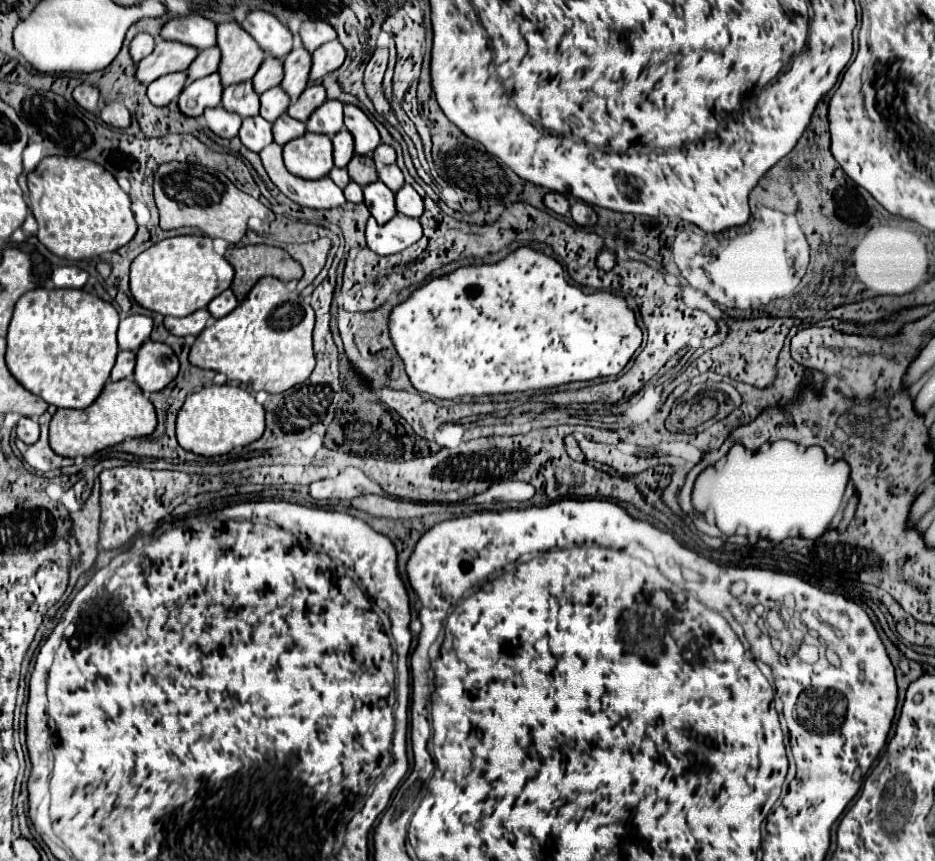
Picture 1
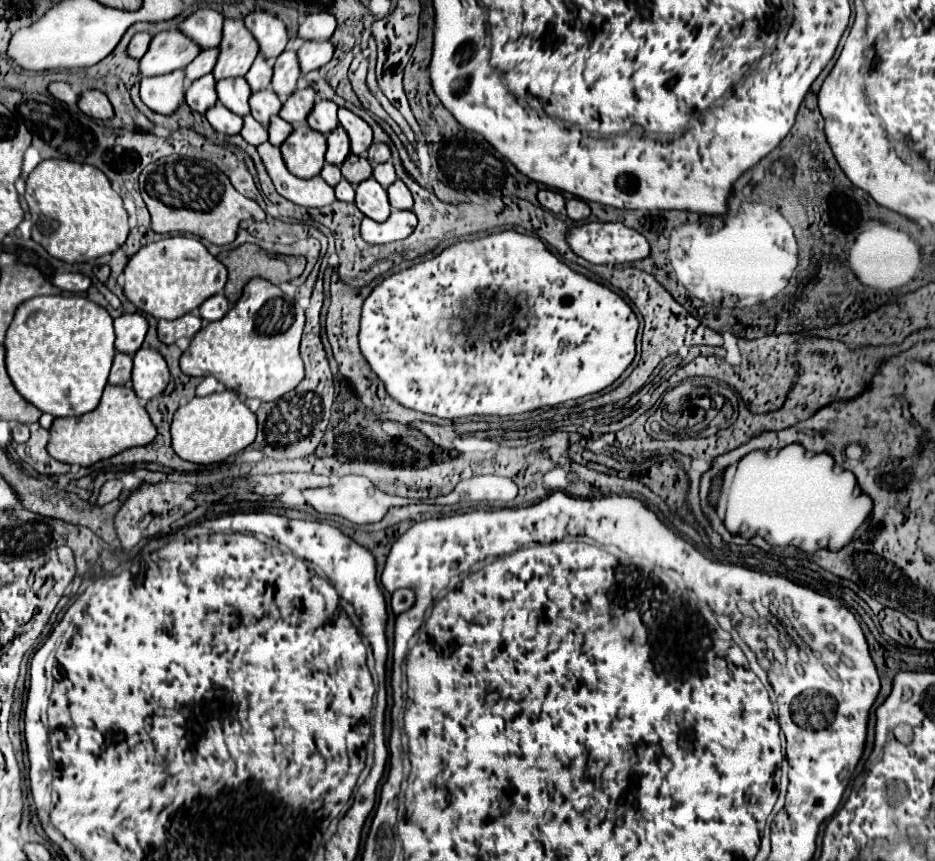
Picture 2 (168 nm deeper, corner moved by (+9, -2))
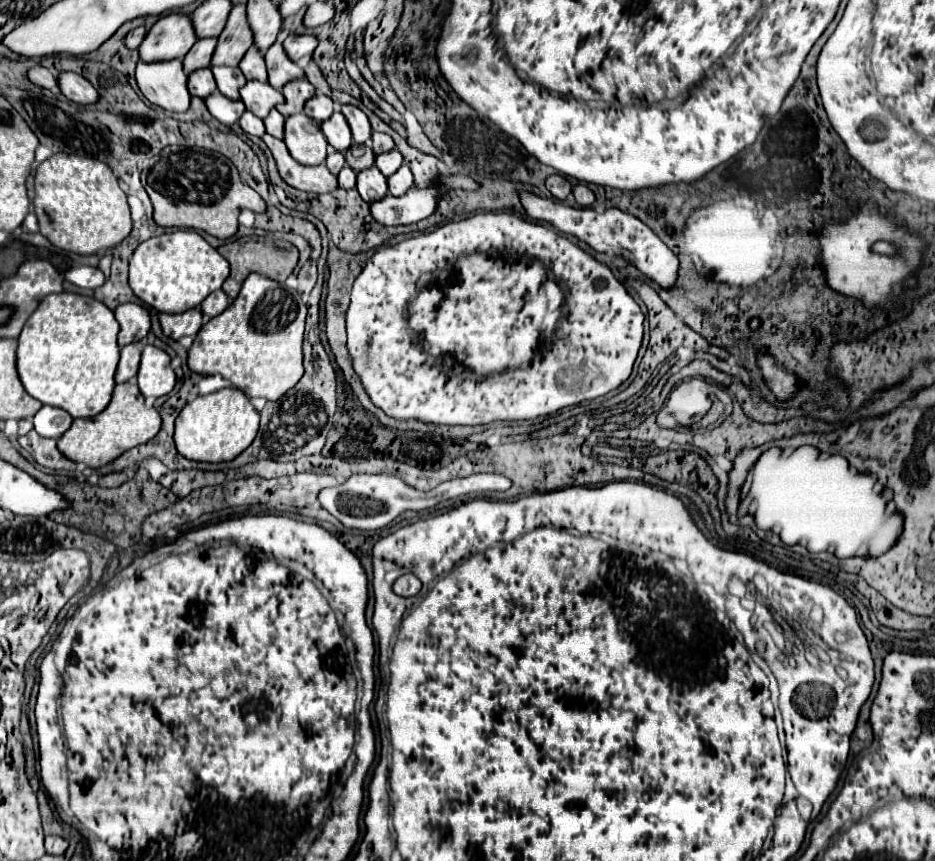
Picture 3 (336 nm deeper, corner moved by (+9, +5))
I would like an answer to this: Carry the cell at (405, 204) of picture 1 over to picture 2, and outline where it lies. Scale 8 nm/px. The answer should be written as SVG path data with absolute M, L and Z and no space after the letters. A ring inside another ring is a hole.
M395 180L395 184L391 184L387 188L387 194L389 194L389 202L395 210L411 210L413 208L413 196L401 180Z

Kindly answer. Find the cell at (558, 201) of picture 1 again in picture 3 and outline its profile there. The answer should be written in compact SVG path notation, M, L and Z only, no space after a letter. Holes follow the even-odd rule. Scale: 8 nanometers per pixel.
M551 175L551 177L547 177L545 187L547 187L547 191L549 191L555 199L559 199L559 201L565 201L565 199L569 197L569 193L571 193L571 183L569 183L565 177L561 177L561 175Z

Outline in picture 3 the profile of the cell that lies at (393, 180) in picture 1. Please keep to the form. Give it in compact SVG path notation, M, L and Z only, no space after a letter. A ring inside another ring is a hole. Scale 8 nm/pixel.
M393 149L391 153L383 153L383 155L377 155L375 157L375 167L385 175L385 177L391 177L399 167L403 165L403 157L397 149Z

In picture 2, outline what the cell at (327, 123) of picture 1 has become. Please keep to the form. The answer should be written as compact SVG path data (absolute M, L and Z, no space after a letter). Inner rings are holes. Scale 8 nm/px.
M317 100L309 118L309 126L313 130L319 130L321 134L329 134L333 128L337 128L337 104L331 100Z

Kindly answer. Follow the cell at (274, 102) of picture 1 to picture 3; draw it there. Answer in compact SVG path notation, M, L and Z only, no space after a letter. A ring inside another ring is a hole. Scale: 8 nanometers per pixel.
M247 81L247 85L241 89L241 101L251 113L265 119L277 103L283 103L283 95L281 91L273 89L269 83Z

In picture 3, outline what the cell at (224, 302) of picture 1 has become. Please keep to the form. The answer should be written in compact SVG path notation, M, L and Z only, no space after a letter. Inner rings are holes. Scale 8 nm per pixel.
M217 289L217 291L213 291L213 293L201 303L201 311L203 311L207 317L215 317L215 315L221 315L221 313L227 309L227 305L229 305L227 295L225 295L221 289Z

